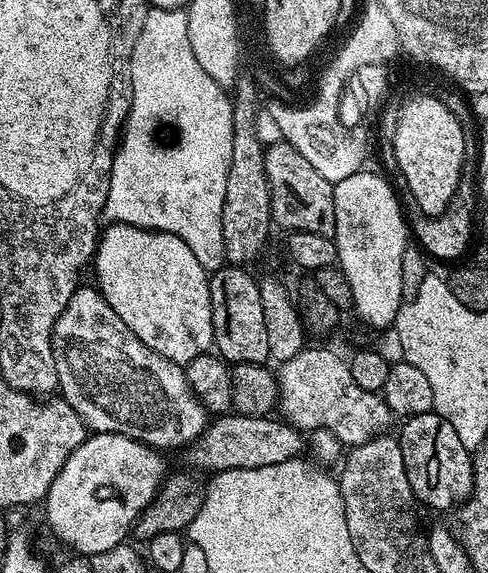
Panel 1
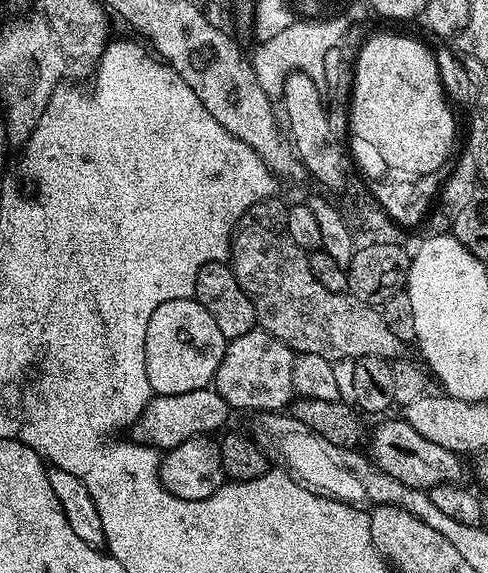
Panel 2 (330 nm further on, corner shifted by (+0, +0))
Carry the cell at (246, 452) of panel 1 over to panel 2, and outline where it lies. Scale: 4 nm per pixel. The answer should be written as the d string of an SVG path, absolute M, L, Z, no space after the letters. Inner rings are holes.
M406 419L383 420L379 421L381 424L373 432L371 429L366 440L366 452L372 463L390 474L390 478L398 478L402 486L410 486L423 492L428 492L439 484L457 484L463 481L463 459L457 453L447 450L446 446L438 446L438 442L422 438L422 434L418 434L418 430L414 430L414 426L410 426Z

